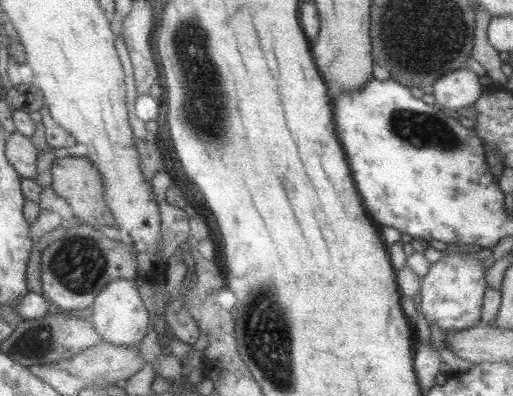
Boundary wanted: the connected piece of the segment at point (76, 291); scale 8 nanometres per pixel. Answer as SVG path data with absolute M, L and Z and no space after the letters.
M77 225L70 227L63 236L53 240L40 252L41 264L39 264L39 282L42 295L49 300L54 310L64 313L82 313L86 315L94 303L98 292L111 280L125 278L135 280L138 277L136 258L121 241L105 237L98 227L89 225Z

